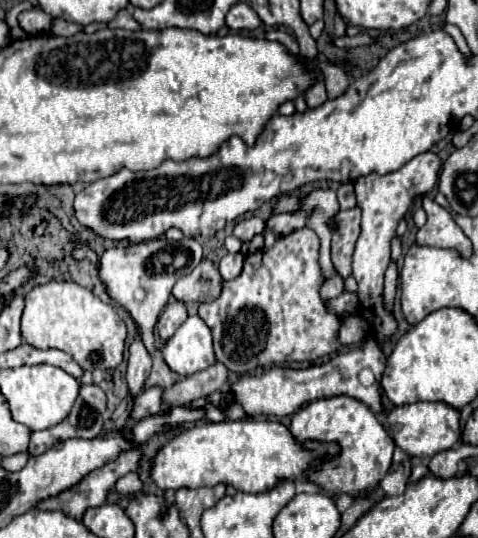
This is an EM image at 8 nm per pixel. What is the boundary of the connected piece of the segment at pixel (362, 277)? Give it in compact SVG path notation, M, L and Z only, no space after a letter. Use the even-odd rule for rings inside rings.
M423 152L409 160L401 170L379 176L379 174L367 174L355 182L355 194L357 194L357 206L363 210L363 220L361 220L361 236L357 240L357 248L353 254L353 276L359 284L359 300L361 300L361 310L369 312L359 312L365 316L371 324L373 330L383 342L387 336L391 336L397 330L393 314L385 312L383 308L383 274L391 262L391 238L395 234L397 224L403 220L407 210L413 204L415 196L427 194L437 186L439 180L439 170L441 170L441 160L433 152Z

